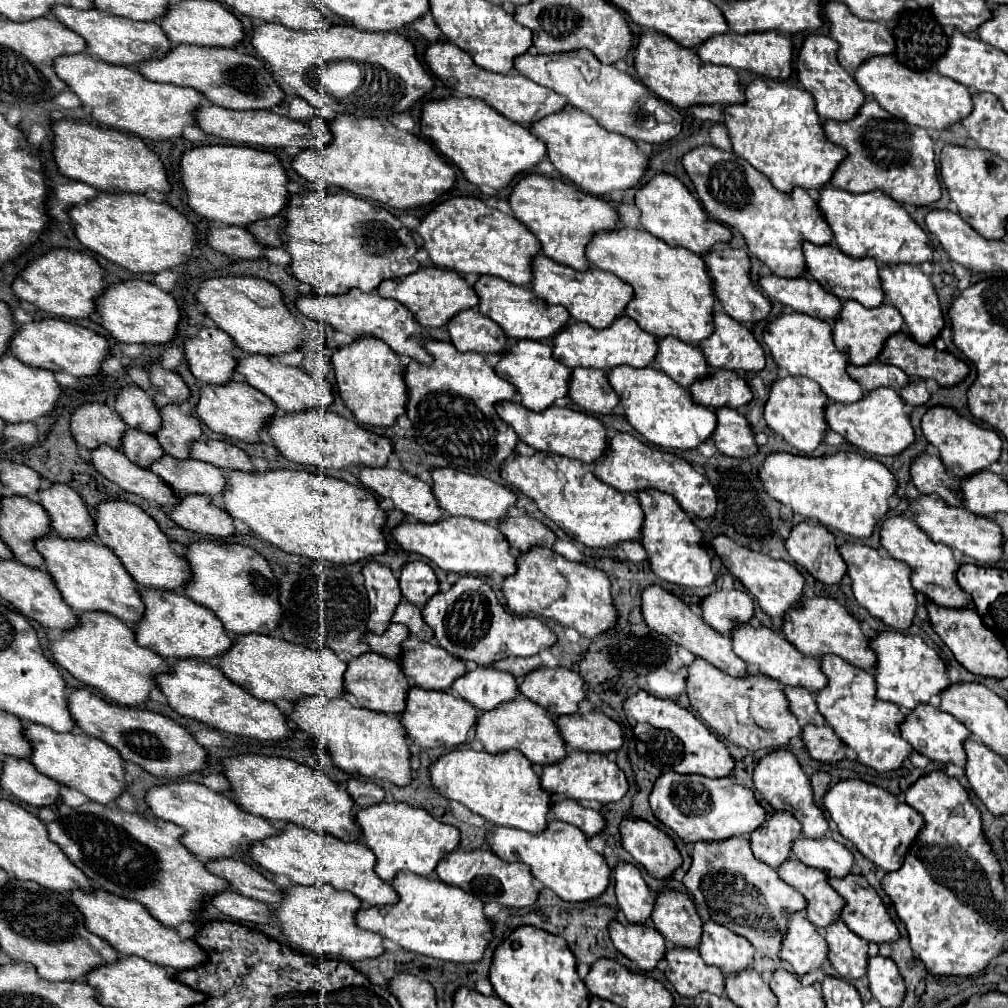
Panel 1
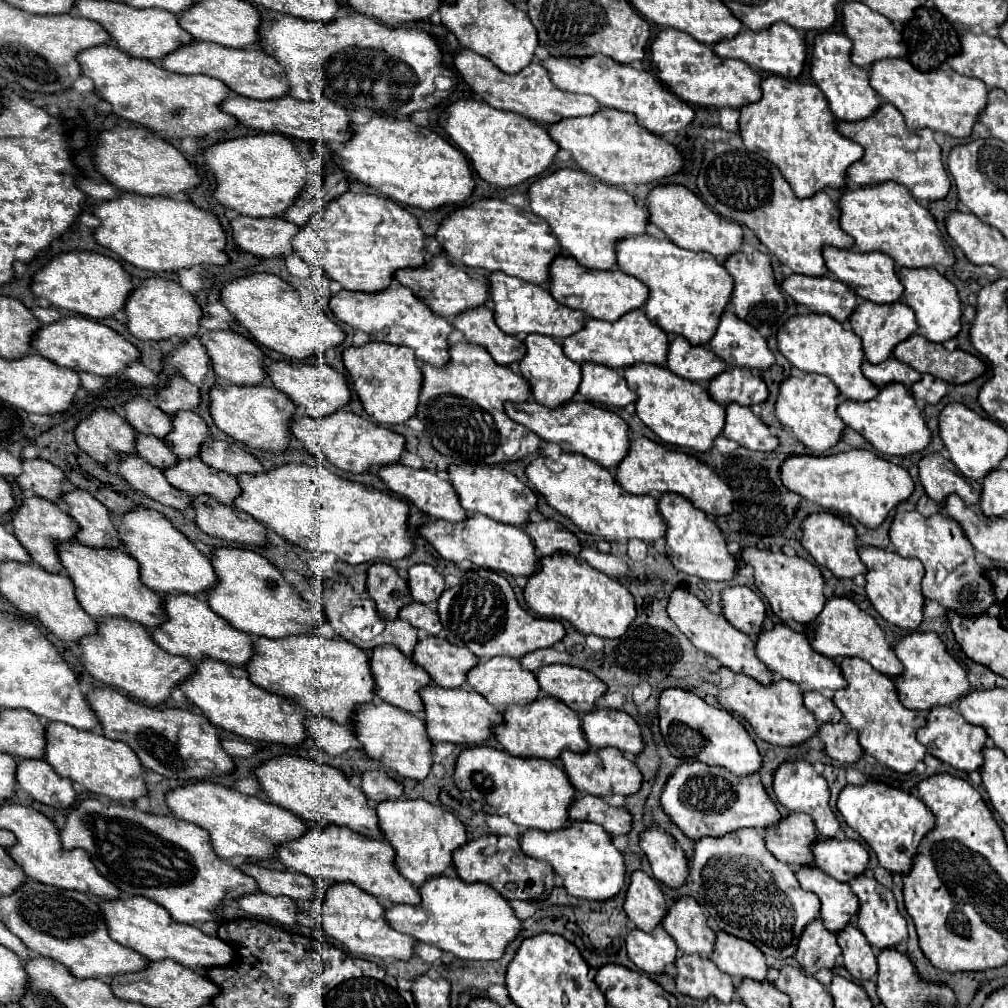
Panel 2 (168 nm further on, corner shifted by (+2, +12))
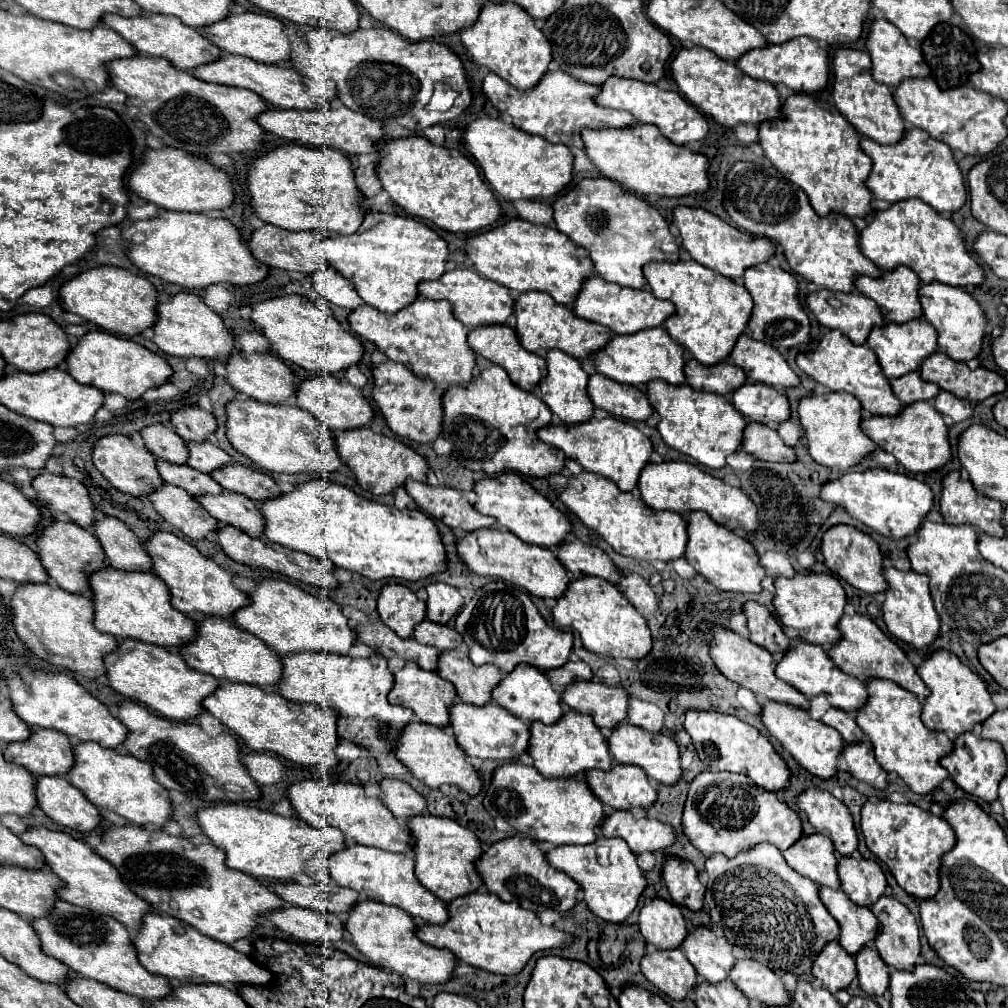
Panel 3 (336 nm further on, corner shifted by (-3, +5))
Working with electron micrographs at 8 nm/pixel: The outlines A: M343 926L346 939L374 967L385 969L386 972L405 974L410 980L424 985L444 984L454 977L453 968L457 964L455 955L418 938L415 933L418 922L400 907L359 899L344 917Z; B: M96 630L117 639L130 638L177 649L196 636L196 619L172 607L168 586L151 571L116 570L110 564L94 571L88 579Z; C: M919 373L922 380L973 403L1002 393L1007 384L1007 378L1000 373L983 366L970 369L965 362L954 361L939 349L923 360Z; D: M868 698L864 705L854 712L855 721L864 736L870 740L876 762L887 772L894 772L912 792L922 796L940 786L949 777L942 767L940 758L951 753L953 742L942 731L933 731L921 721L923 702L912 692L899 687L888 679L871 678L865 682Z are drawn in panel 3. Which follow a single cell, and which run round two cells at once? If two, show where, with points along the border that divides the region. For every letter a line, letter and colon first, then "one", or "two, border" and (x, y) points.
A: one
B: one
C: one
D: one

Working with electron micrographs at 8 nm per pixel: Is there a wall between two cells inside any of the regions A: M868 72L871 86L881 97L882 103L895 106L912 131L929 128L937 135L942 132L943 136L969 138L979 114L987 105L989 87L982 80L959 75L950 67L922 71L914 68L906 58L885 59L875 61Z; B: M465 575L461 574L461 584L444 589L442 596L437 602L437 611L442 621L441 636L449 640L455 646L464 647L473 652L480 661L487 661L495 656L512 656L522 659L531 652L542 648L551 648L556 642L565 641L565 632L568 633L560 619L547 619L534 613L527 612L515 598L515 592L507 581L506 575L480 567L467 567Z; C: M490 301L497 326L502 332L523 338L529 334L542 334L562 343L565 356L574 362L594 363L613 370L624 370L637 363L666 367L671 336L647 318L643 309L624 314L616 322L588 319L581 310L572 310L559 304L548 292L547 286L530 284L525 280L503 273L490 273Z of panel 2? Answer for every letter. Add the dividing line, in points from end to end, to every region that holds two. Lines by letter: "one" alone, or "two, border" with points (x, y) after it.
A: one
B: one
C: two, border (587, 318), (581, 329), (560, 341)

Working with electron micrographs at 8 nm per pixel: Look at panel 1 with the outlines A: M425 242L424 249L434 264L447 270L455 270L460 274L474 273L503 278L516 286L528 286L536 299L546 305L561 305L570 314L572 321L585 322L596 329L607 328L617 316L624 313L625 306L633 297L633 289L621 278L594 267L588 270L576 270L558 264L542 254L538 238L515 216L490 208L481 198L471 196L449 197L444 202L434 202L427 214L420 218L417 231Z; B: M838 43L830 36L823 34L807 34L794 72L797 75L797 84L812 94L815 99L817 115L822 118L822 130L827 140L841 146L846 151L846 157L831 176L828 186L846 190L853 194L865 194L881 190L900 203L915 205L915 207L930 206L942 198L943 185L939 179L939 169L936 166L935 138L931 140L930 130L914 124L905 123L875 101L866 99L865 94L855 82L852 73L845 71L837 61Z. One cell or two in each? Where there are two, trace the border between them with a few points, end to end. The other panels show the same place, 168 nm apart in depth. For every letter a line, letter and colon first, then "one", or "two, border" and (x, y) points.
A: two, border (540, 252), (530, 261), (531, 278), (529, 285)
B: two, border (866, 99), (848, 119), (825, 118), (823, 120)

